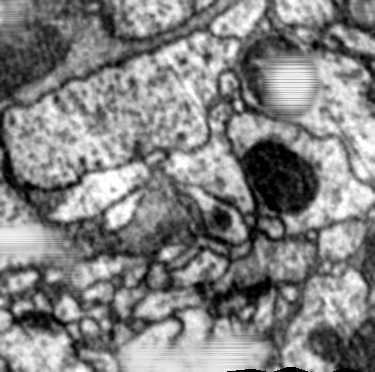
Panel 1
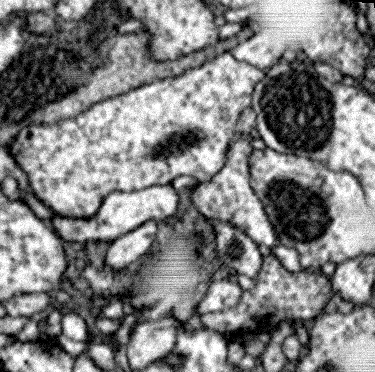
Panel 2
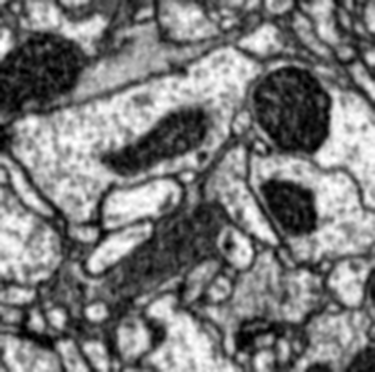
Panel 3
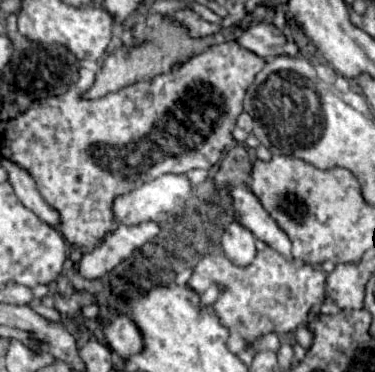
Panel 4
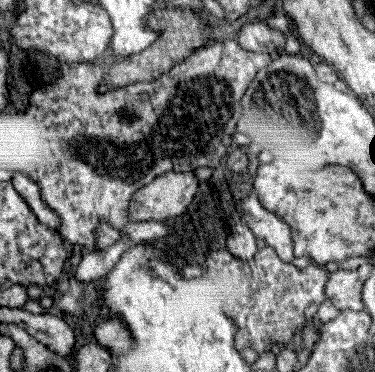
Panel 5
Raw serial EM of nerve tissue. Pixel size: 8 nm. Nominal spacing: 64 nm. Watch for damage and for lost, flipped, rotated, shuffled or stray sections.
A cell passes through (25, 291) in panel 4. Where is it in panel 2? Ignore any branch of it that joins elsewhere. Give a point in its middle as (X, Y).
(22, 305)

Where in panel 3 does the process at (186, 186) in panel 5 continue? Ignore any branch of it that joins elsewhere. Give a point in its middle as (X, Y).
(161, 198)

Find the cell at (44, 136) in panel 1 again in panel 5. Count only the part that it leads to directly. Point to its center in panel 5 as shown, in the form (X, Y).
(88, 165)

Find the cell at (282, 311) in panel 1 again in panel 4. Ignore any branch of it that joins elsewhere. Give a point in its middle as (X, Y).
(286, 357)

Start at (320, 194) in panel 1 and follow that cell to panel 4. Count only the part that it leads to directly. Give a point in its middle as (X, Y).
(323, 210)

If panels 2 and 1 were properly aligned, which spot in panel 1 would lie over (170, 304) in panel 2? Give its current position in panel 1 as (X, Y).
(159, 277)

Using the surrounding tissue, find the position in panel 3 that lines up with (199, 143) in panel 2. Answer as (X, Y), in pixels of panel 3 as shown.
(195, 138)

